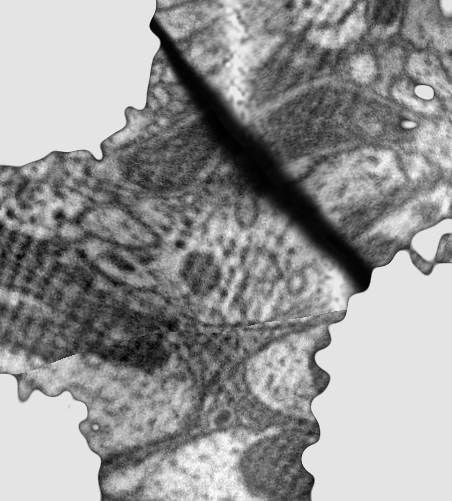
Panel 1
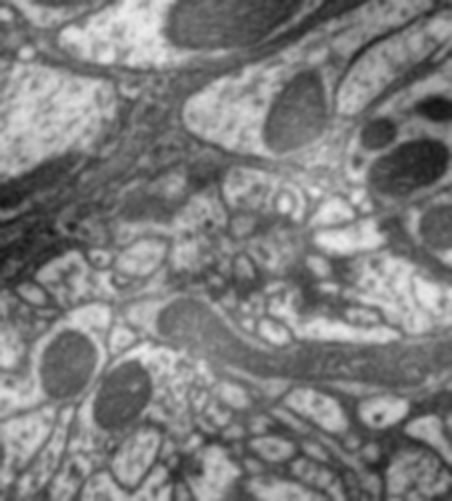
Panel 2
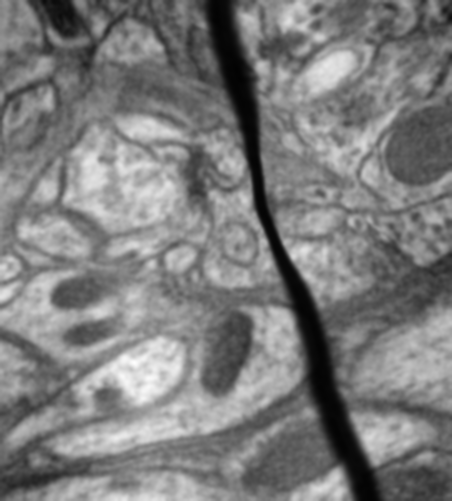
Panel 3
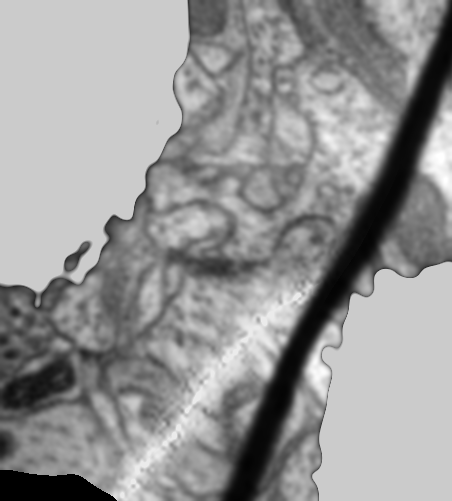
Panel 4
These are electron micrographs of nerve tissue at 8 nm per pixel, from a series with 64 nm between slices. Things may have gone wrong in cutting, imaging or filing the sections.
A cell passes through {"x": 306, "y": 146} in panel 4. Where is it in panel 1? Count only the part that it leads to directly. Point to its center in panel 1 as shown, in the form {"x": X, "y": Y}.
{"x": 117, "y": 226}

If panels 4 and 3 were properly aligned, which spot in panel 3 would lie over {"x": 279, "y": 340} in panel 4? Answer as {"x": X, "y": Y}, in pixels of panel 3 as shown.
{"x": 150, "y": 261}

